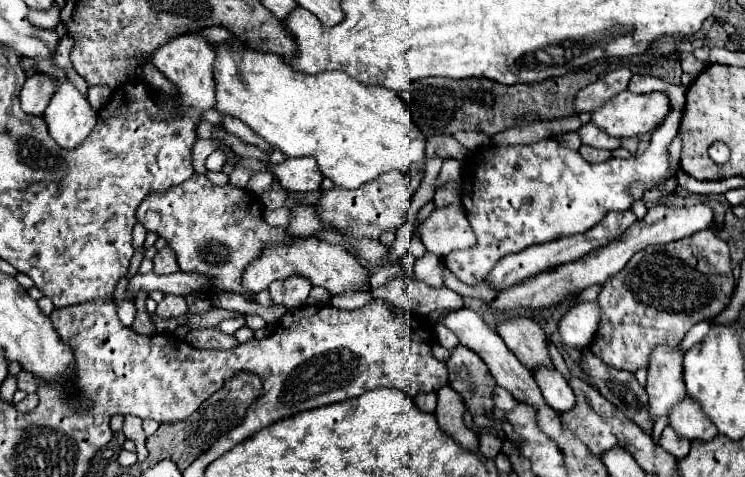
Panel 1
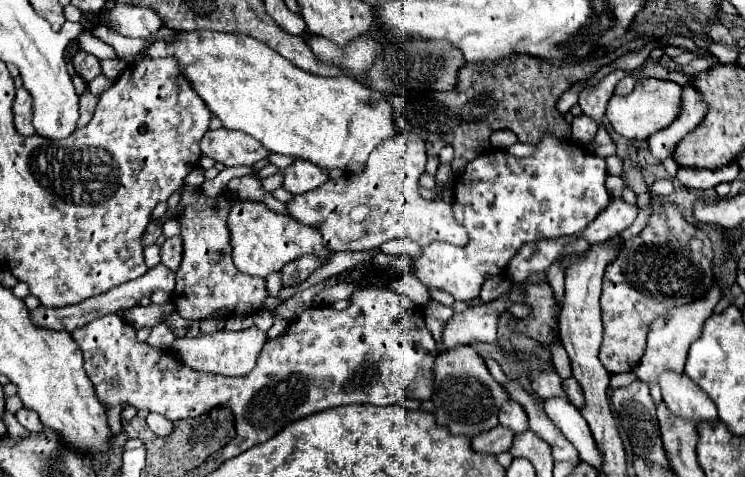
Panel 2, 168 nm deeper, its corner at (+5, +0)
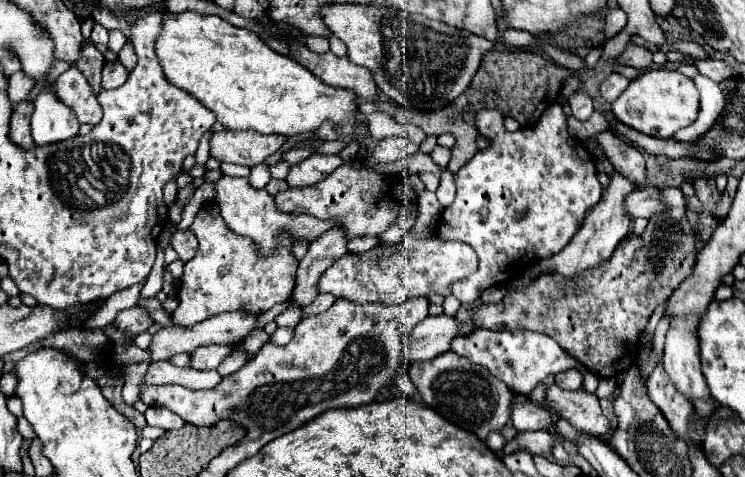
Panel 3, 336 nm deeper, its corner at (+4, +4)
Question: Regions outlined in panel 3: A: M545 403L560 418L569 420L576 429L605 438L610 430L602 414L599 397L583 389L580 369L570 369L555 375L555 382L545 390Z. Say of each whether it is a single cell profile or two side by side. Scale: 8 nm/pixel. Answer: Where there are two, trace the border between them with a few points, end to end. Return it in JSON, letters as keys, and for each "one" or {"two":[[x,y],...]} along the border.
{"A":{"two":[[554,383],[569,390],[582,387]]}}

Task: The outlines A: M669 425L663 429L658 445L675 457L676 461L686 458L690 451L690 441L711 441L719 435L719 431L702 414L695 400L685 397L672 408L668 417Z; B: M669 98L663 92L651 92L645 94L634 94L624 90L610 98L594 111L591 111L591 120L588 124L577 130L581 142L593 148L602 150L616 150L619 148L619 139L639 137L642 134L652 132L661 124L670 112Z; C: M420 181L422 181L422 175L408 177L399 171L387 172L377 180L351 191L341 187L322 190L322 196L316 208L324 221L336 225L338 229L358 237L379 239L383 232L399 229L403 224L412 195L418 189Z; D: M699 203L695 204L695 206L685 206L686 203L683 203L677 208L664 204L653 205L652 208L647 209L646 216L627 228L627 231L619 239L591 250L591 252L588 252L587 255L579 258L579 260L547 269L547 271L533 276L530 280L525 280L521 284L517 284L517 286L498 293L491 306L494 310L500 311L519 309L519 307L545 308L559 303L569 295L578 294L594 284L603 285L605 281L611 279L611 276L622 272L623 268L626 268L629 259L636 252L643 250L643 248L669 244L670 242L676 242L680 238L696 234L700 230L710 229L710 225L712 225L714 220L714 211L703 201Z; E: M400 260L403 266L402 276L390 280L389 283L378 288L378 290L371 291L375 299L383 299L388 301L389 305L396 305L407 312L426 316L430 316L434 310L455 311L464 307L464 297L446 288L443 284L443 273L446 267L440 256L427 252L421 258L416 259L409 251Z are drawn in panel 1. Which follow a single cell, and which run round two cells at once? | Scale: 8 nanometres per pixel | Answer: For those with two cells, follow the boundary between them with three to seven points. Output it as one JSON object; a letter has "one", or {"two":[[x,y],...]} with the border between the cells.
{"A":{"two":[[669,424],[679,435],[690,440]]},"B":{"two":[[590,122],[608,135],[613,135],[616,138]]},"C":"one","D":"one","E":{"two":[[416,259],[414,274],[431,287],[444,287]]}}

